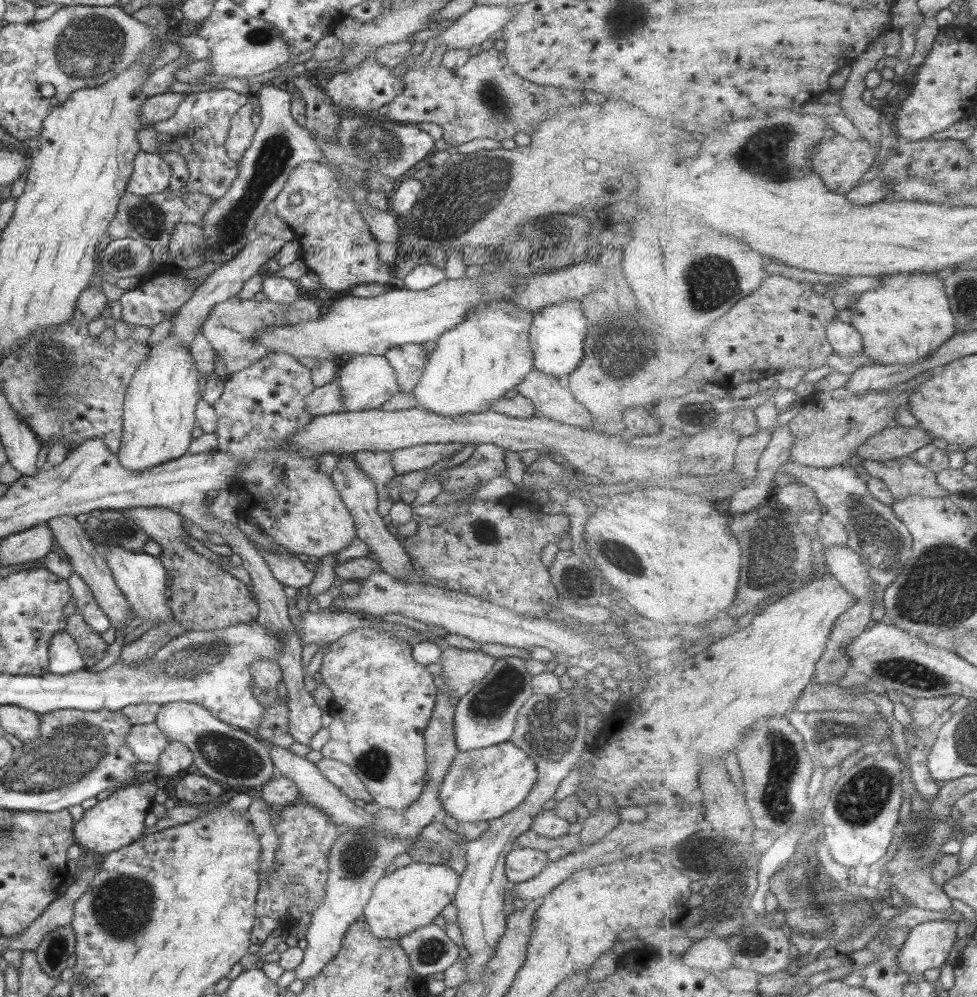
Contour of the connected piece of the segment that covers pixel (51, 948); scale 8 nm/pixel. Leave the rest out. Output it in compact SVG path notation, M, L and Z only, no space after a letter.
M70 924L48 930L33 950L41 970L48 977L58 977L67 968L67 956L75 952L75 943L76 936Z

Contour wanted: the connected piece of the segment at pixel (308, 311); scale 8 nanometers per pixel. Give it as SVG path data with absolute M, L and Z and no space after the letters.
M303 293L301 297L291 301L290 304L274 303L267 299L258 303L253 299L245 302L234 296L213 306L201 324L201 332L205 335L211 349L216 350L223 360L227 371L226 376L229 377L232 372L237 372L269 354L268 349L257 343L258 334L263 329L314 321L319 317L317 304L311 301L310 294Z

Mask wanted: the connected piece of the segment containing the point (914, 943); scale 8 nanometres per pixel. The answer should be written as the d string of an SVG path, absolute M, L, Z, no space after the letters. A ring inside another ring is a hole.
M949 918L926 921L915 925L910 929L908 939L899 951L898 961L900 967L909 974L923 974L925 970L941 968L947 962L947 958L953 950L953 944L958 940L957 932L959 932L957 921L950 921Z

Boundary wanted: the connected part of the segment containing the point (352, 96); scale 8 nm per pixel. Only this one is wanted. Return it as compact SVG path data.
M372 54L365 58L363 64L353 66L343 74L335 74L327 84L325 84L325 95L331 99L335 107L348 108L349 110L357 109L360 111L377 112L383 106L389 104L403 91L404 82L397 80L391 70L379 64Z

